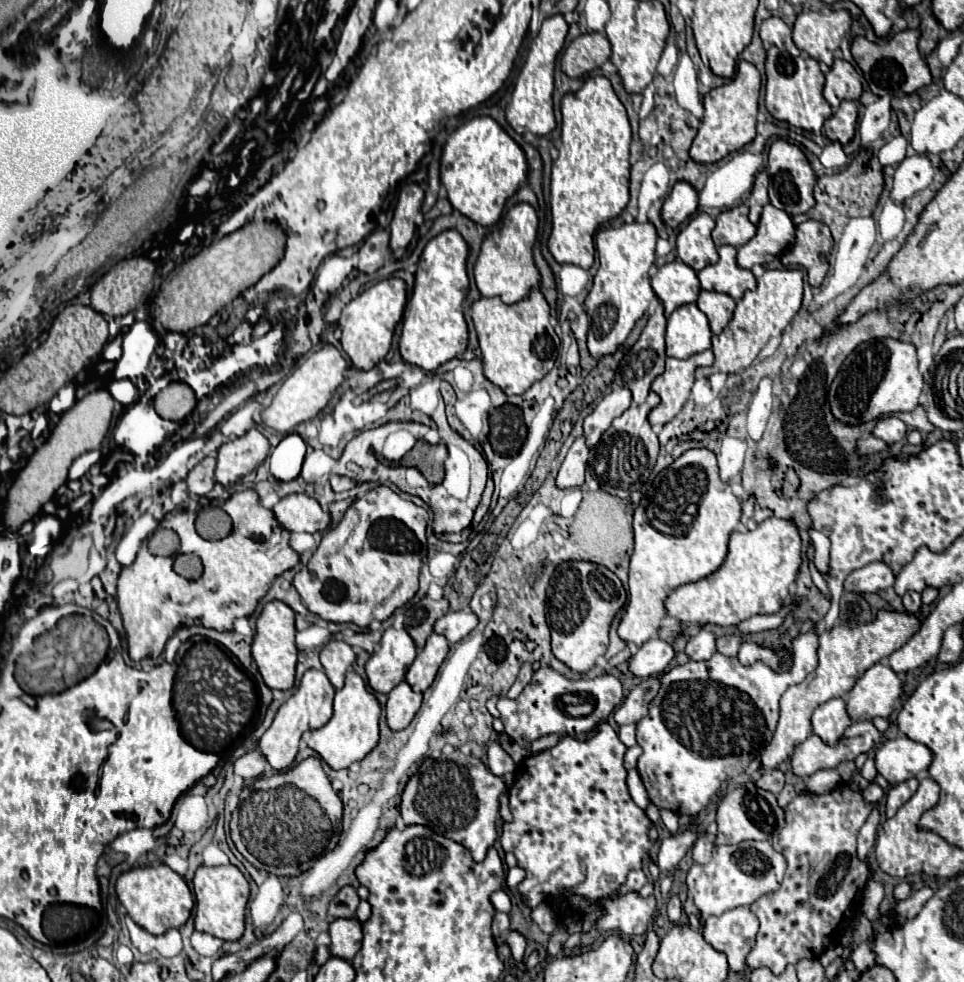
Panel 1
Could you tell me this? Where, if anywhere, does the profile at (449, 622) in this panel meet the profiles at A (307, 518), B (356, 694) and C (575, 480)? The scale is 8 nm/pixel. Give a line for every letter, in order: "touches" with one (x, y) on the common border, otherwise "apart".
A: apart
B: apart
C: apart

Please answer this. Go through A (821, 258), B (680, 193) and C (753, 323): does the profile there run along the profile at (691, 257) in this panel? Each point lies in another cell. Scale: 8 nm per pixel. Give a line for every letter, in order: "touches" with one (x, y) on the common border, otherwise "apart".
A: apart
B: touches (687, 220)
C: apart

